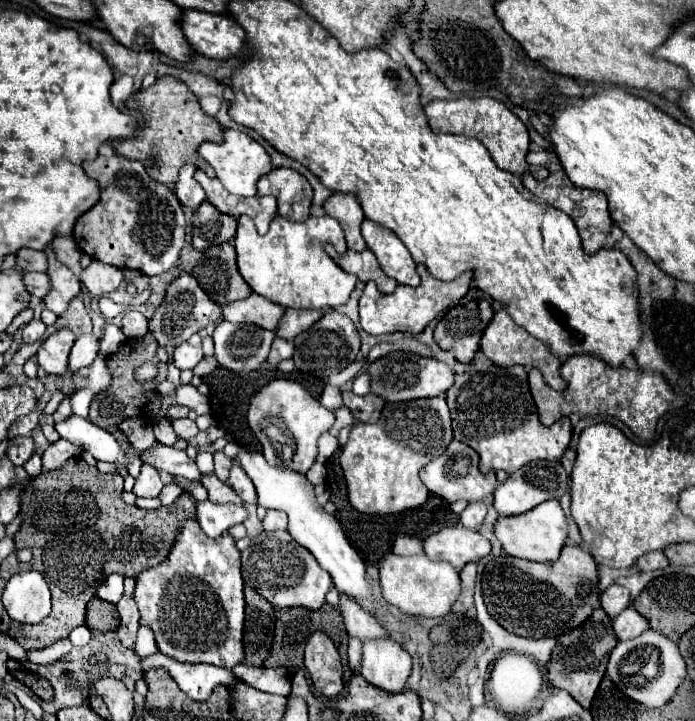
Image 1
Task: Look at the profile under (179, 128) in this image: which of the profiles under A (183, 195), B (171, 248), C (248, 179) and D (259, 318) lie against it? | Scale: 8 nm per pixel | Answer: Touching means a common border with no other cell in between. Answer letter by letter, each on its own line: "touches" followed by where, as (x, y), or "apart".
A: touches (181, 166)
B: touches (143, 167)
C: touches (208, 141)
D: apart

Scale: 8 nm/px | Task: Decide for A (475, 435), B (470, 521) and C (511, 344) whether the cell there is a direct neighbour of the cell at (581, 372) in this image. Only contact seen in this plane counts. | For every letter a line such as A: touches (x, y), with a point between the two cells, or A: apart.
A: touches (536, 407)
B: apart
C: touches (547, 383)

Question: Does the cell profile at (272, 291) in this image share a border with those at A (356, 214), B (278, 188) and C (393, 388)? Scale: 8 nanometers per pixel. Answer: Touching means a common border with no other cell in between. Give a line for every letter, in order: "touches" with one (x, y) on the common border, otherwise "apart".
A: touches (341, 228)
B: touches (291, 220)
C: apart

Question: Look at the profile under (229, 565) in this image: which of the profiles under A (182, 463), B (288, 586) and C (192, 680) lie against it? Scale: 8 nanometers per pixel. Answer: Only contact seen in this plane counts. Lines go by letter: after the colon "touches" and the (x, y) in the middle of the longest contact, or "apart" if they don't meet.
A: apart
B: touches (240, 569)
C: touches (193, 663)

